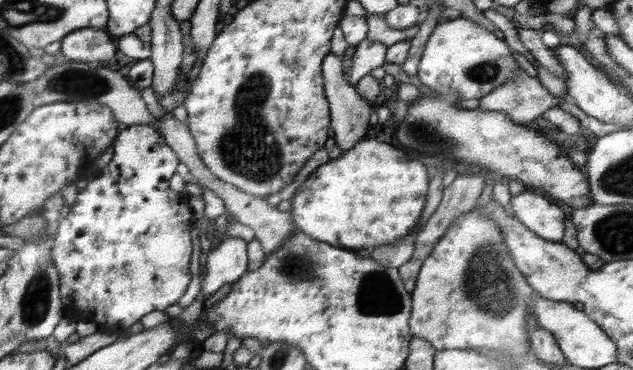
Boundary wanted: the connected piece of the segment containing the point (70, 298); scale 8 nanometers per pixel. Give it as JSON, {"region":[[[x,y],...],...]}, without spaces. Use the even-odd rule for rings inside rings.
{"region":[[[154,126],[121,127],[113,148],[113,157],[101,169],[102,174],[78,193],[69,212],[61,216],[51,259],[59,272],[59,293],[66,316],[96,322],[104,331],[119,334],[148,312],[172,307],[192,282],[192,212],[189,198],[174,190],[174,174],[178,174],[182,161]]]}

